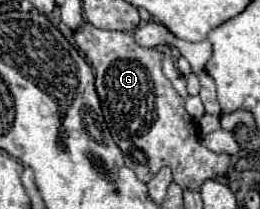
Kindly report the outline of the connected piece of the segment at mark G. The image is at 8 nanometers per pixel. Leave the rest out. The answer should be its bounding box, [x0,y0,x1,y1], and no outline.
[74,23,230,191]

